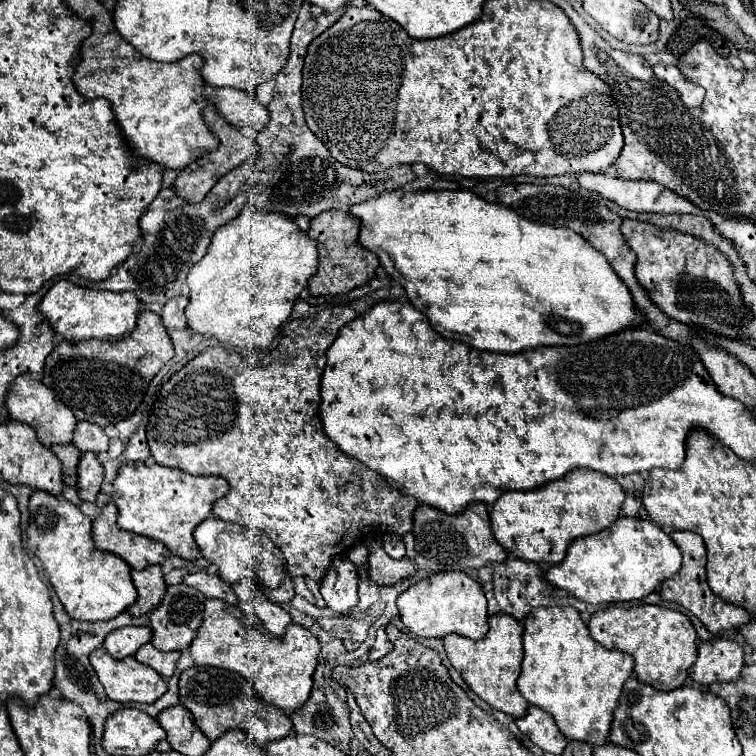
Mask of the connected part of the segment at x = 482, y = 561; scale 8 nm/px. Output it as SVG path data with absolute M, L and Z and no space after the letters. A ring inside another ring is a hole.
M472 503L458 515L446 515L430 505L420 505L414 511L412 535L416 541L416 551L422 557L442 563L450 569L480 569L488 563L502 563L504 559L508 559L508 553L492 535L488 509L484 503Z

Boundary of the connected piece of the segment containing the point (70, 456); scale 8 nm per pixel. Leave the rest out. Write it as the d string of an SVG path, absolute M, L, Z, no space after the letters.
M66 443L66 445L52 445L50 451L60 459L62 463L62 477L64 477L64 483L68 487L76 487L78 485L78 479L76 479L76 465L80 461L80 451L72 445L72 443Z

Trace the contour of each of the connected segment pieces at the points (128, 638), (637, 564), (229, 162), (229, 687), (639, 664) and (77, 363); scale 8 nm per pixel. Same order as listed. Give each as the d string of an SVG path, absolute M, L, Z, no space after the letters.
M122 627L106 635L104 649L116 659L124 659L146 645L150 641L150 635L150 627Z
M620 515L610 529L572 541L564 561L548 567L544 571L544 579L580 601L602 605L638 601L650 595L664 579L676 575L680 565L682 553L668 533L652 521Z
M206 107L206 111L204 111L202 115L204 115L204 121L206 121L208 129L218 137L220 145L218 145L216 151L212 151L212 153L204 155L202 159L194 161L192 165L188 165L188 167L186 167L184 171L180 171L178 177L174 179L174 183L172 183L174 193L180 195L180 197L182 197L184 201L188 201L190 205L192 205L192 203L200 203L200 201L206 197L206 193L214 187L214 183L216 183L220 177L224 177L228 171L232 171L234 167L242 165L244 161L252 159L252 157L258 153L258 143L256 143L254 139L244 137L240 129L232 127L230 123L226 123L212 107Z
M190 667L180 675L180 705L184 705L196 719L196 725L202 729L202 733L214 741L218 739L224 731L228 729L244 729L250 739L258 745L258 747L266 747L268 741L274 739L282 739L292 731L292 719L278 707L268 705L264 699L260 699L260 695L256 695L256 689L252 687L252 683L248 679L244 679L244 675L236 675L232 671L226 669L216 669L216 667Z
M610 605L598 609L590 621L588 629L592 637L606 649L618 649L634 657L634 675L640 683L654 689L678 689L688 677L688 669L694 665L698 647L696 647L696 629L690 619L674 609L660 605L634 605L618 607Z
M142 309L136 327L120 341L62 341L46 357L42 383L50 387L58 399L72 409L78 421L96 423L100 427L116 425L130 417L146 395L152 377L174 357L174 345L160 321L158 313Z

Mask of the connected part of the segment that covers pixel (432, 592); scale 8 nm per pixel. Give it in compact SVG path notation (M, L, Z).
M442 571L420 579L400 593L396 607L406 629L418 637L444 637L456 633L468 639L482 639L488 633L488 611L482 585L462 571Z

